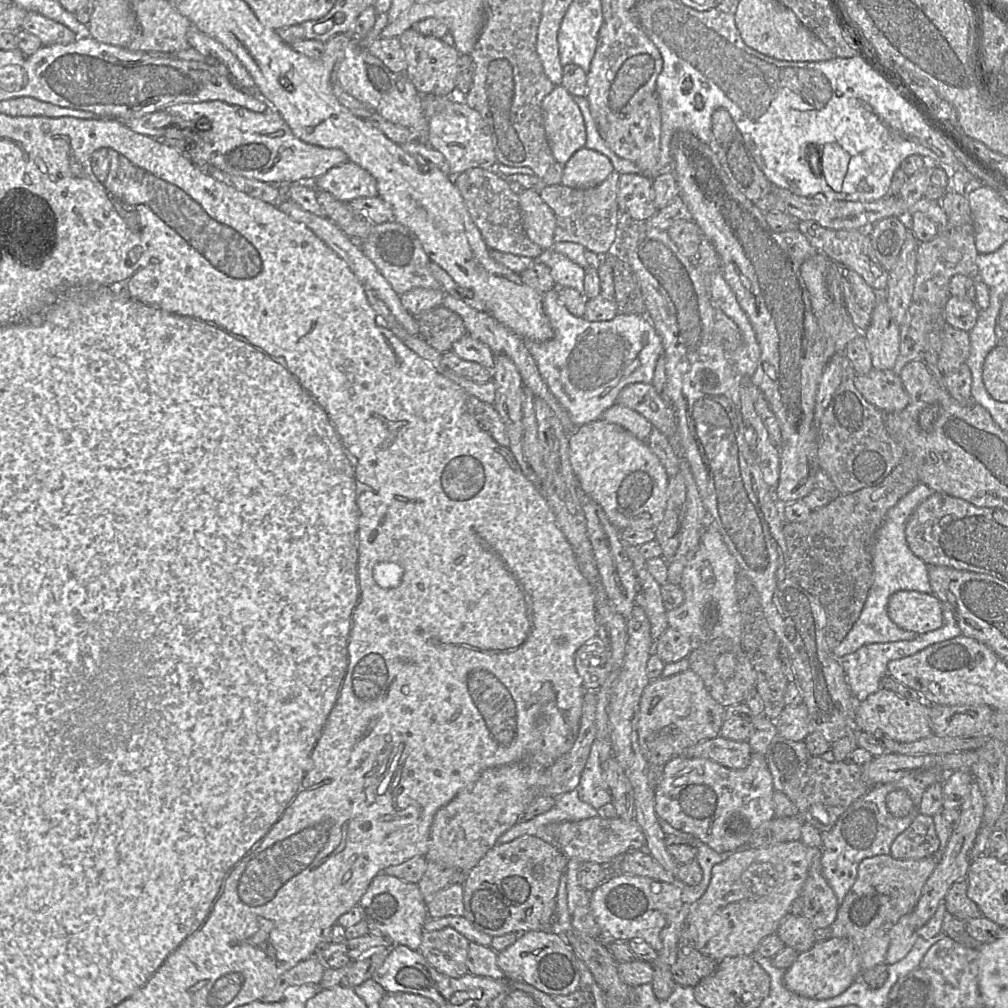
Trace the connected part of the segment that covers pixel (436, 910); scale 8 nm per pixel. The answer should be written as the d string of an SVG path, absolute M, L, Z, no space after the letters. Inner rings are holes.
M455 883L426 899L428 918L464 916L463 884Z

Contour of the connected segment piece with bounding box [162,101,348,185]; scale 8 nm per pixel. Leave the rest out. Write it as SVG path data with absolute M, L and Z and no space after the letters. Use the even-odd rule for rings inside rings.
M222 101L180 103L162 110L166 110L172 116L171 126L188 131L184 152L193 164L202 169L218 169L228 175L254 179L271 185L290 185L311 182L332 167L348 161L346 153L341 149L322 148L298 139L280 114L274 110L253 112Z

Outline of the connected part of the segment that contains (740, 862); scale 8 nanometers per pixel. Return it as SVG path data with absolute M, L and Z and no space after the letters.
M800 840L765 848L745 847L727 854L722 862L713 866L707 890L686 919L692 925L696 948L717 962L739 955L751 956L766 936L776 933L780 923L789 914L791 903L801 895L808 869L809 848Z

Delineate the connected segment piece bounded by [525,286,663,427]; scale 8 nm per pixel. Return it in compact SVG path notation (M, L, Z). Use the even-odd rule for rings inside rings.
M556 286L542 294L542 303L554 335L546 341L526 340L525 344L549 390L568 411L577 427L600 419L603 412L616 403L618 394L625 386L652 382L663 346L659 334L646 315L617 313L611 320L587 321L567 310L559 300Z

